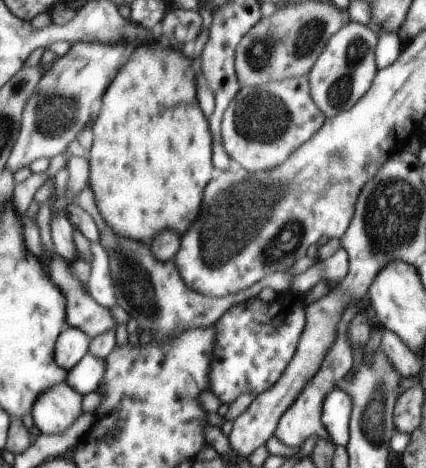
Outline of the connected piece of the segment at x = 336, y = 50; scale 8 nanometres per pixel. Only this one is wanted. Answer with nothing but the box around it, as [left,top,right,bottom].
[307,22,377,118]

